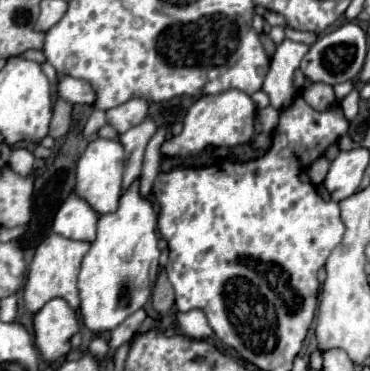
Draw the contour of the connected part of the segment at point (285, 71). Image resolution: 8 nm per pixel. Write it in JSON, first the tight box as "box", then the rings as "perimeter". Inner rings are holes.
{"box":[262,39,310,111],"perimeter":[[[284,39],[274,53],[270,71],[262,85],[262,91],[270,97],[270,105],[276,107],[278,111],[286,109],[296,97],[292,75],[298,69],[298,65],[308,49],[310,47],[304,43]]]}

